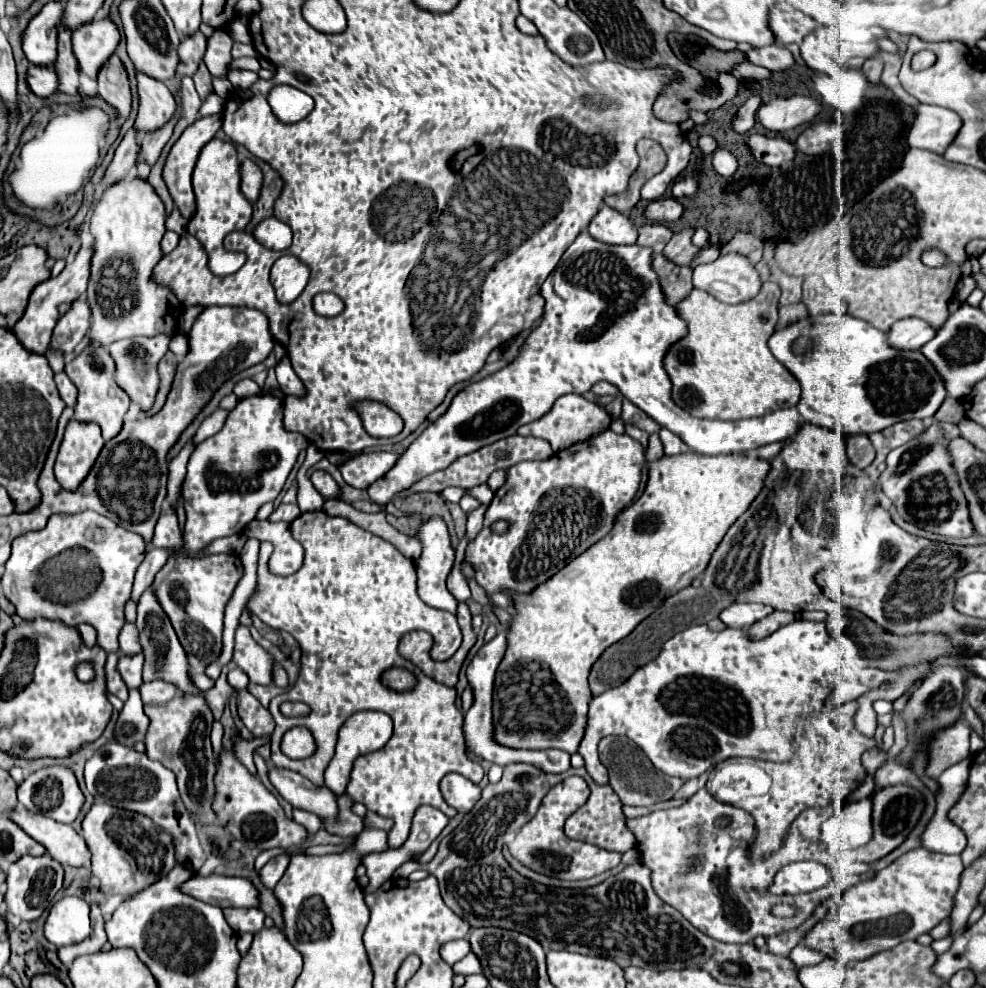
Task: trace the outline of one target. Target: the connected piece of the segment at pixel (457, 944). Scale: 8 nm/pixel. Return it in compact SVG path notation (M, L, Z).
M454 940L442 946L442 960L450 966L454 966L458 960L462 960L470 952L470 942L468 940Z

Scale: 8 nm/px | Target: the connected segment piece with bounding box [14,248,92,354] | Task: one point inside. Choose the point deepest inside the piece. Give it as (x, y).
(34, 329)

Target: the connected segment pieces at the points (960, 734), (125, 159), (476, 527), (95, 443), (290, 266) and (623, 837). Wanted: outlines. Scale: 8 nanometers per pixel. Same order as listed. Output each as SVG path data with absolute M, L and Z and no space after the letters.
M960 720L952 730L944 730L940 738L934 738L930 744L930 764L928 776L938 778L950 766L970 758L970 728Z
M130 128L130 130L126 132L124 140L120 142L120 146L118 146L116 152L114 152L114 158L112 158L108 170L106 170L106 176L104 176L102 184L100 184L98 190L96 190L96 196L100 196L100 192L102 192L106 186L110 186L112 182L118 182L118 180L122 180L122 178L126 178L126 176L130 174L130 170L132 170L134 164L136 164L138 154L140 154L138 134L140 134L140 132L138 132L136 128Z
M480 506L478 510L474 510L474 512L468 514L468 532L466 532L468 542L474 542L474 538L478 536L478 532L484 528L484 524L482 524L484 510L486 510L486 506Z
M70 420L54 464L60 486L66 490L76 490L76 486L84 480L84 474L92 468L92 462L102 446L104 438L100 434L100 426L94 422Z
M282 256L270 271L270 281L282 302L292 302L300 296L310 276L310 268L296 256Z
M571 767L568 772L568 775L577 774L588 782L590 796L586 804L566 820L564 825L566 836L574 840L598 844L598 846L608 848L608 850L630 850L634 846L634 838L632 838L632 832L626 828L626 818L620 810L622 804L620 804L620 798L616 796L616 792L608 784L596 784L585 767Z

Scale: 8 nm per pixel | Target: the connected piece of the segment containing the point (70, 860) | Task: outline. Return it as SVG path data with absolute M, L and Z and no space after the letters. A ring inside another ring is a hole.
M14 810L10 816L26 834L46 846L48 854L62 866L88 866L90 850L84 838L72 826L60 824L48 816L32 814L28 810Z

